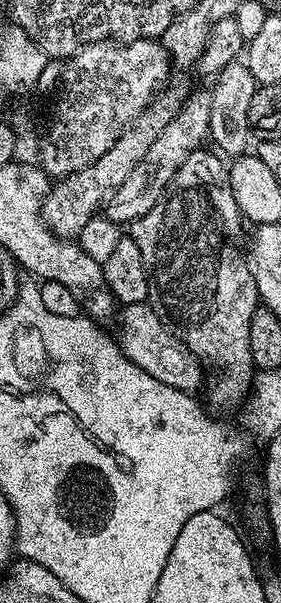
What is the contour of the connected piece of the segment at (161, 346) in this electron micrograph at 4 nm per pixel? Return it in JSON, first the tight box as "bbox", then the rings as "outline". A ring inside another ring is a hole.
{"bbox":[117,303,205,394],"outline":[[[150,303],[122,305],[118,320],[117,343],[123,349],[123,354],[137,366],[141,366],[141,370],[153,374],[157,382],[165,382],[165,386],[173,386],[182,392],[195,394],[198,393],[199,387],[199,391],[204,387],[205,376],[203,380],[204,369],[201,367],[201,361],[172,334]]]}

